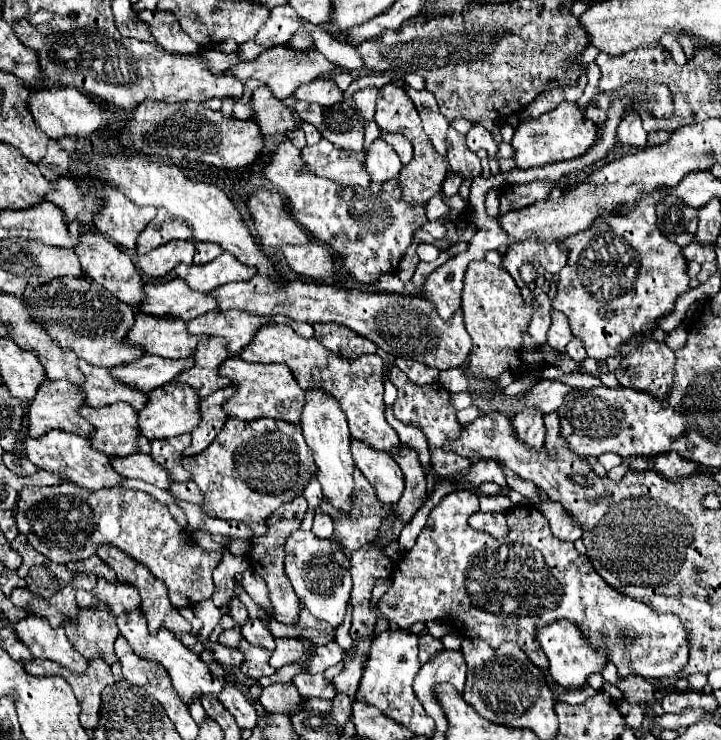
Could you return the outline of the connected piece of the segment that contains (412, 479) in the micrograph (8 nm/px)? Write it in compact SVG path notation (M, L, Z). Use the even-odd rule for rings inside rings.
M400 443L400 453L394 457L394 461L400 465L406 479L406 489L396 505L396 511L402 515L402 521L408 523L426 501L426 475L416 449L406 443Z

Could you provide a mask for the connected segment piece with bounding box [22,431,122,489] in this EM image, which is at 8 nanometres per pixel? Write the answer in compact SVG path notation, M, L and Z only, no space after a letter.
M50 431L38 439L28 437L22 445L24 455L38 465L40 469L52 471L52 473L62 473L64 477L68 477L68 481L78 483L80 487L86 489L102 489L102 487L116 487L120 483L120 475L112 469L110 465L110 457L106 453L100 453L96 449L90 447L90 441L86 437L74 435L74 433L66 433L66 431Z

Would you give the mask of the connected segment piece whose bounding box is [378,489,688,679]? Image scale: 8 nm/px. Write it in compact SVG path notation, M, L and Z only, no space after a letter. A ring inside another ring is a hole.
M464 489L446 495L430 511L426 527L420 531L416 545L410 551L404 551L398 563L392 567L392 587L378 601L380 613L390 623L402 629L410 627L416 621L426 623L430 619L446 619L446 623L450 627L454 625L460 635L480 637L492 647L498 647L502 641L516 641L522 645L530 661L538 665L542 671L544 671L544 653L542 649L538 649L536 633L540 627L546 627L560 619L576 625L592 649L600 649L604 645L606 659L614 661L620 679L628 675L658 679L658 677L670 677L684 669L688 661L686 629L676 615L672 613L658 615L652 609L648 609L648 605L642 605L640 601L630 599L618 593L616 589L612 589L602 577L598 577L586 555L580 555L572 543L558 541L552 535L546 519L538 511L534 511L530 505L518 509L526 509L526 515L530 515L528 531L524 535L518 535L514 531L504 539L496 539L486 533L478 533L468 525L468 517L478 511L476 493Z

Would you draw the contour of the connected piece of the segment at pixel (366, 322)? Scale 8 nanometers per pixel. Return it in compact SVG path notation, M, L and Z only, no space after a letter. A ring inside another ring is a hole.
M254 275L250 281L242 283L222 285L218 289L212 289L210 295L218 301L218 311L248 309L248 313L258 315L280 313L296 321L344 325L348 329L354 329L362 337L370 339L382 351L394 357L414 359L436 369L450 369L464 365L472 349L470 335L464 329L462 313L458 311L450 321L442 321L438 313L434 313L432 305L418 295L410 297L402 293L362 293L300 281L290 281L282 287L276 287L264 275Z

